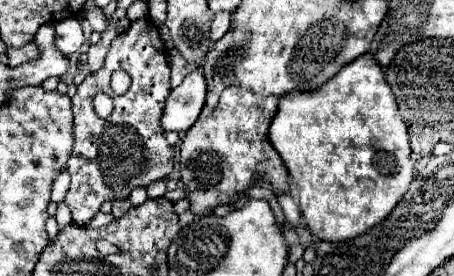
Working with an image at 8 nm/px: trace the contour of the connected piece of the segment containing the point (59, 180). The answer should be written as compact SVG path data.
M60 170L54 178L54 184L52 184L52 202L62 202L66 192L70 188L70 172L68 170Z

